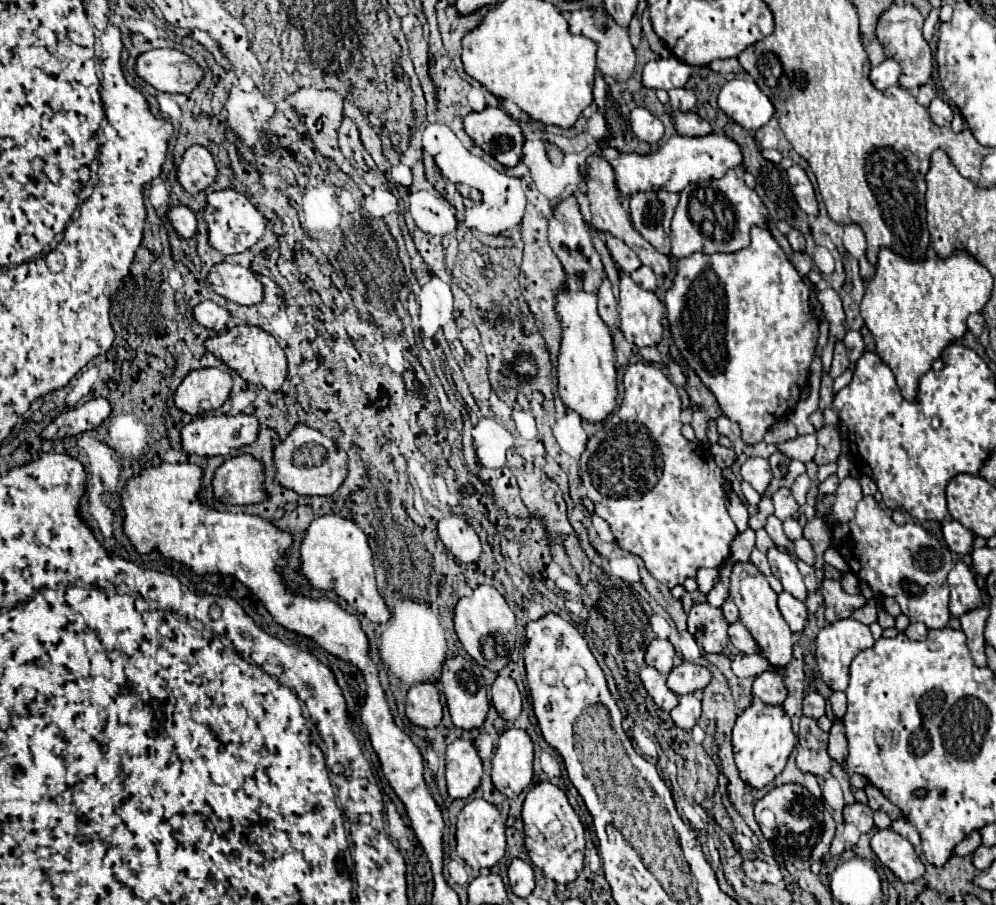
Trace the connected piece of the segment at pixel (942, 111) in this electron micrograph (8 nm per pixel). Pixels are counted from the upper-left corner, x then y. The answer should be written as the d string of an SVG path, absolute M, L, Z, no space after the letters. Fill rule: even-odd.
M935 98L935 100L929 104L929 116L931 116L931 120L933 120L937 126L945 126L945 128L949 128L949 126L951 126L951 120L953 120L953 112L951 112L949 104L943 102L941 98Z

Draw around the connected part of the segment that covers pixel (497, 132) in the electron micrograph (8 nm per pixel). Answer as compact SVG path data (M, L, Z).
M485 108L483 112L471 112L463 118L467 136L491 154L503 166L517 166L521 162L523 134L519 122L515 122L503 108Z

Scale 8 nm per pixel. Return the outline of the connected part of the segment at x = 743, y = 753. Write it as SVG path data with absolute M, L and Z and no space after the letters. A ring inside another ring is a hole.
M753 700L753 704L747 710L739 712L737 722L733 726L731 742L741 780L751 788L763 788L783 772L797 738L791 730L791 720L781 706L767 706L761 700Z

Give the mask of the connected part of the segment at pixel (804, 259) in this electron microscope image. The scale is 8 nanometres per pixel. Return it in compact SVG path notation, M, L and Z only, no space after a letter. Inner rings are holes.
M795 252L795 254L793 254L793 264L795 264L795 268L799 270L801 276L807 276L809 270L811 270L811 258L809 258L807 254Z

